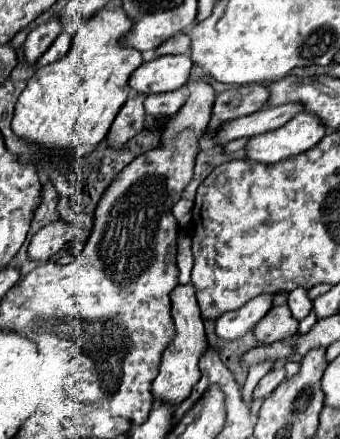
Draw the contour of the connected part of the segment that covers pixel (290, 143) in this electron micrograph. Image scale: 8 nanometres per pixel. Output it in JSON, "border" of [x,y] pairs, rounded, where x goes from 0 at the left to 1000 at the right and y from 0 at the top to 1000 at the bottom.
{"border":[[[888,253],[824,294],[741,312],[724,330],[724,353],[765,371],[812,371],[918,339],[953,308],[953,280],[929,262]]]}

